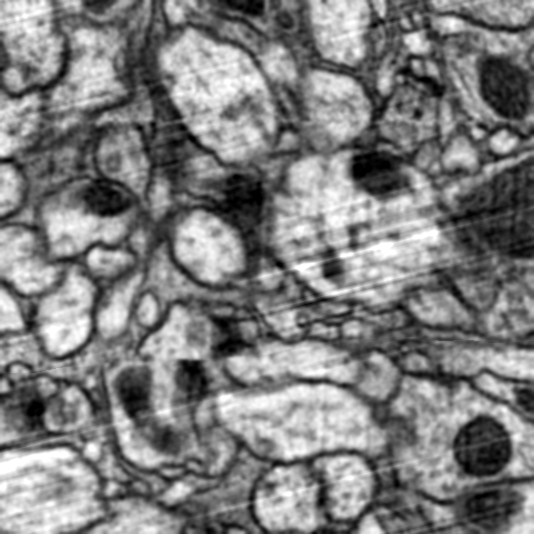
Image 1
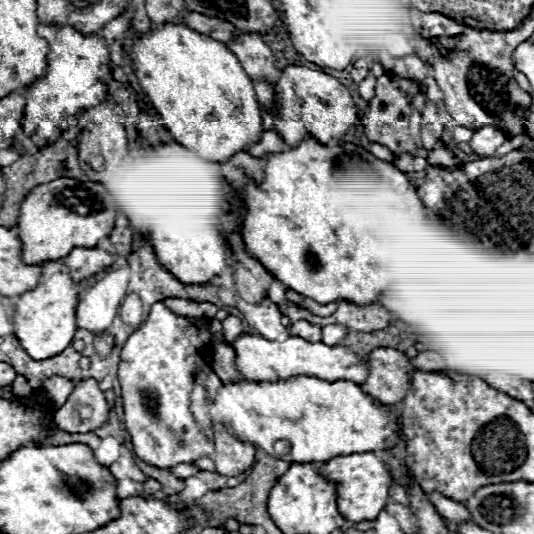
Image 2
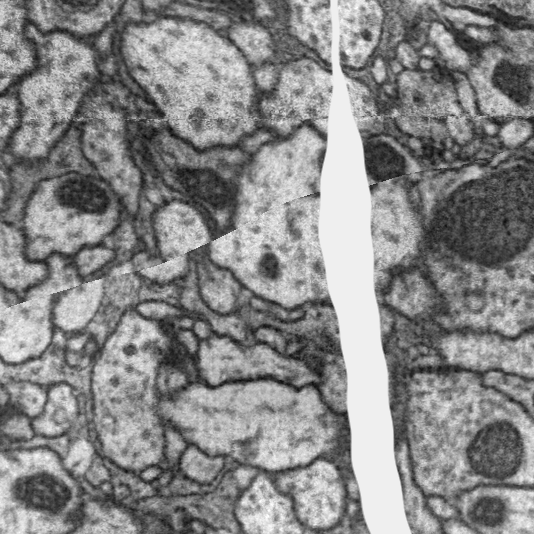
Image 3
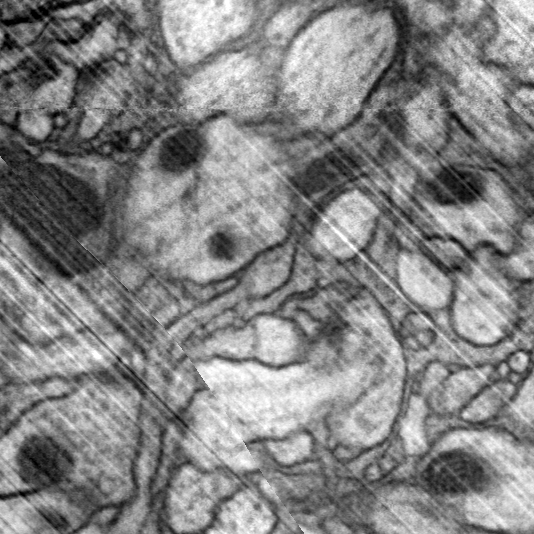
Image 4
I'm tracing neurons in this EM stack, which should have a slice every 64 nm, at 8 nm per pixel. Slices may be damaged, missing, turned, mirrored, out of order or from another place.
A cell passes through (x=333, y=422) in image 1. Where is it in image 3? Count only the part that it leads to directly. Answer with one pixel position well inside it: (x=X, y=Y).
(x=263, y=424)

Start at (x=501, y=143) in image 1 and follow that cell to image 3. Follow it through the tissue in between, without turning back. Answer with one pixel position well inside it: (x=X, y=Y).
(x=513, y=134)

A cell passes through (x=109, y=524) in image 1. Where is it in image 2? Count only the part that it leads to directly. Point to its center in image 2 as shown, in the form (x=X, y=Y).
(x=144, y=522)

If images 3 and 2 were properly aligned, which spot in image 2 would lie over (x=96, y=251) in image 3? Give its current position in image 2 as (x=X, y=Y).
(x=85, y=255)

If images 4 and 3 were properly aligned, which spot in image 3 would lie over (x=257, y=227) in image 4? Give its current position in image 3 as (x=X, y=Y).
(x=231, y=247)

